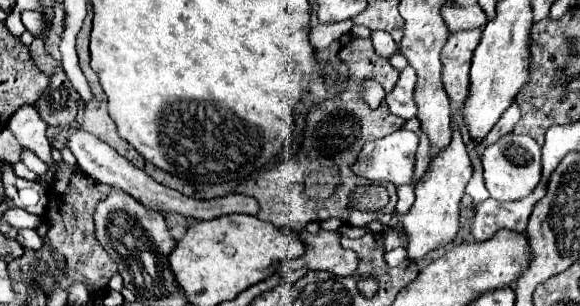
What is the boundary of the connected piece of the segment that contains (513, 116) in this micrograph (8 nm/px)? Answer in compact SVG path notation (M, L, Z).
M513 102L513 106L509 106L509 110L505 110L505 114L499 118L499 122L493 126L493 130L487 134L487 138L481 142L481 146L477 148L477 152L483 152L485 146L489 146L489 144L497 142L497 138L509 134L513 130L513 126L519 122L519 118L521 118L519 106L517 106L517 102Z

